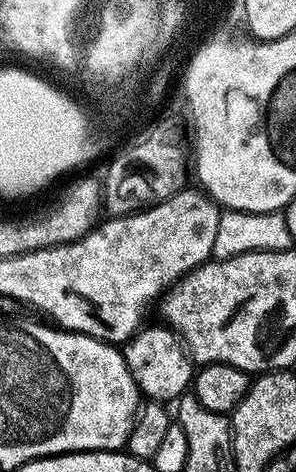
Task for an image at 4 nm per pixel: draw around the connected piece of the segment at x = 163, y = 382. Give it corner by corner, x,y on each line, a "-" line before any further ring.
152,325
149,329
141,328
136,336
123,346
125,349
122,360
145,398
172,403
189,392
194,381
194,362
179,336
171,328
160,325

